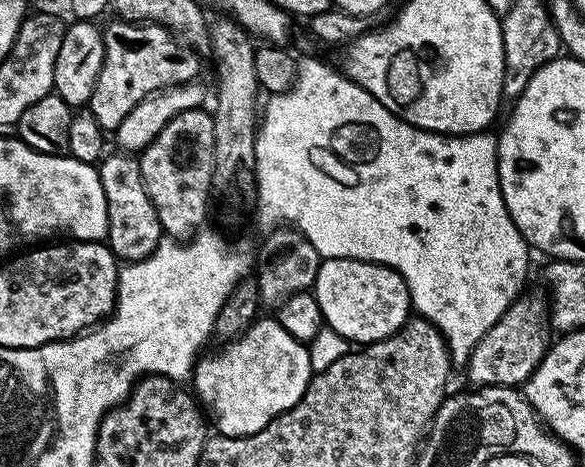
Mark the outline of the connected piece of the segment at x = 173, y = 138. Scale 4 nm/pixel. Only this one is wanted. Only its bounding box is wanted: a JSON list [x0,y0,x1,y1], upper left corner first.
[138,108,214,242]

